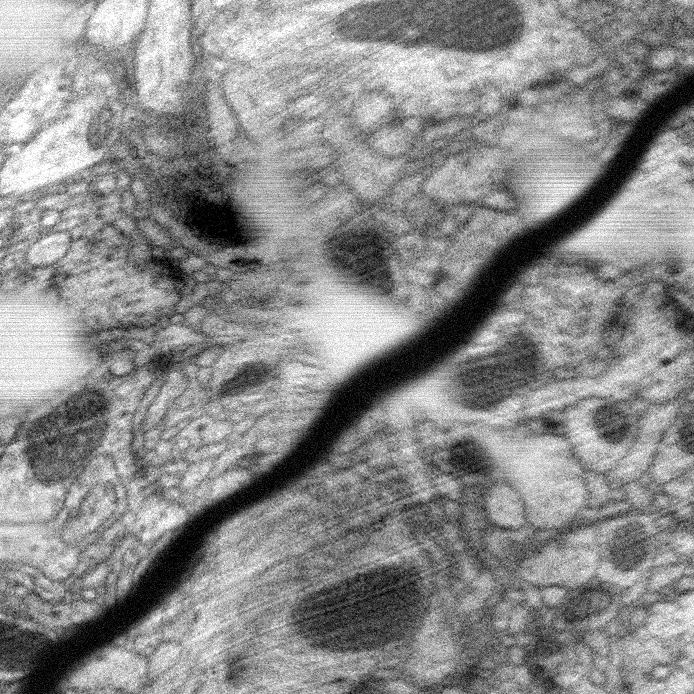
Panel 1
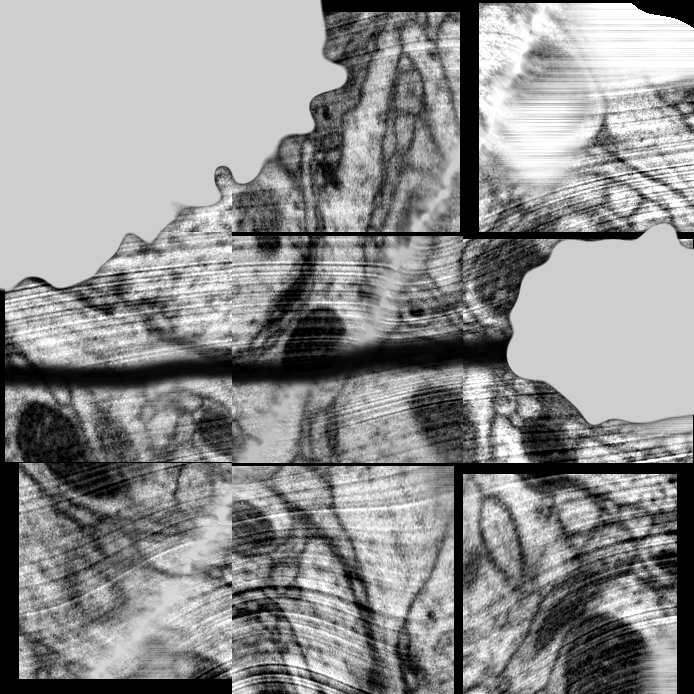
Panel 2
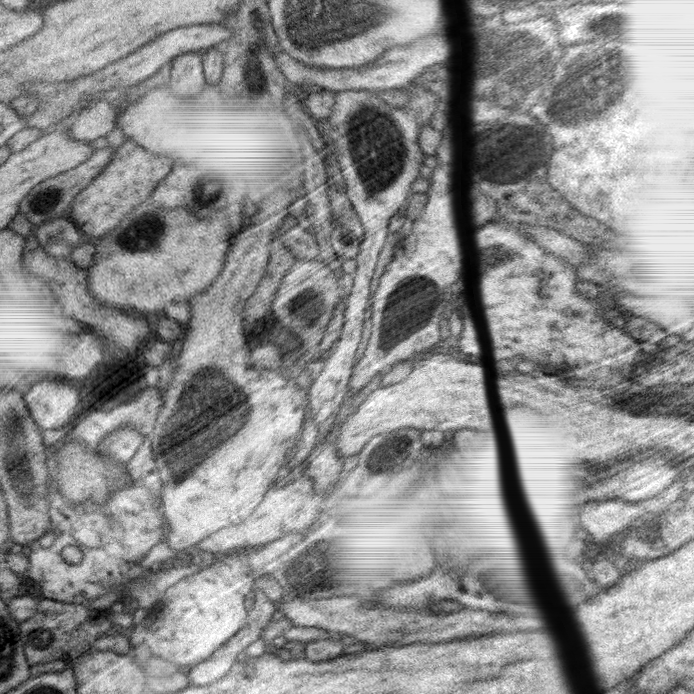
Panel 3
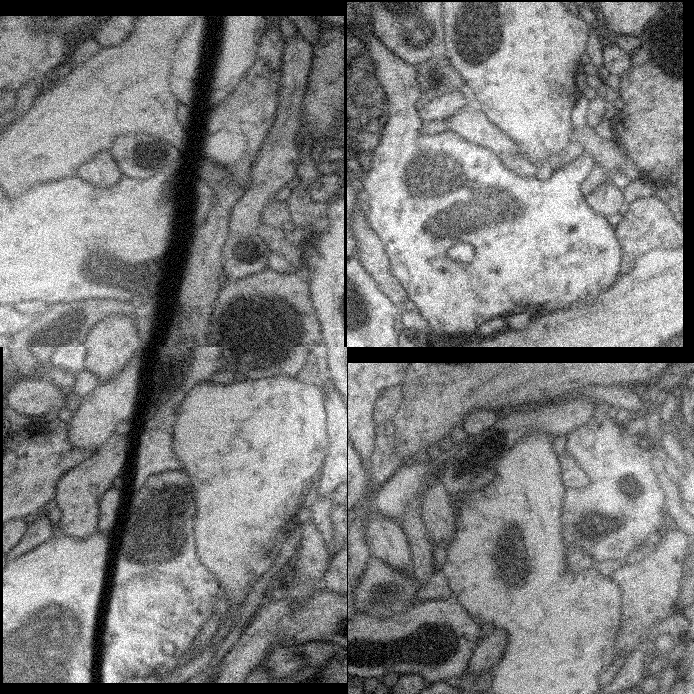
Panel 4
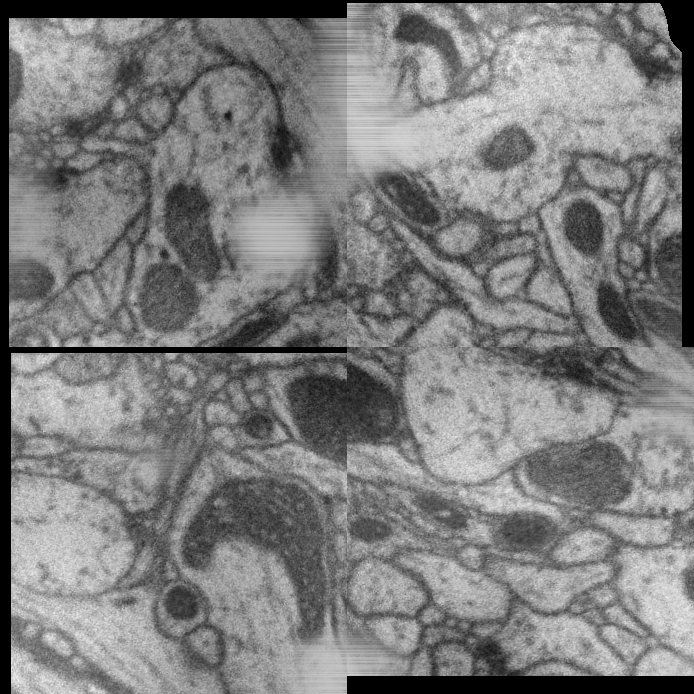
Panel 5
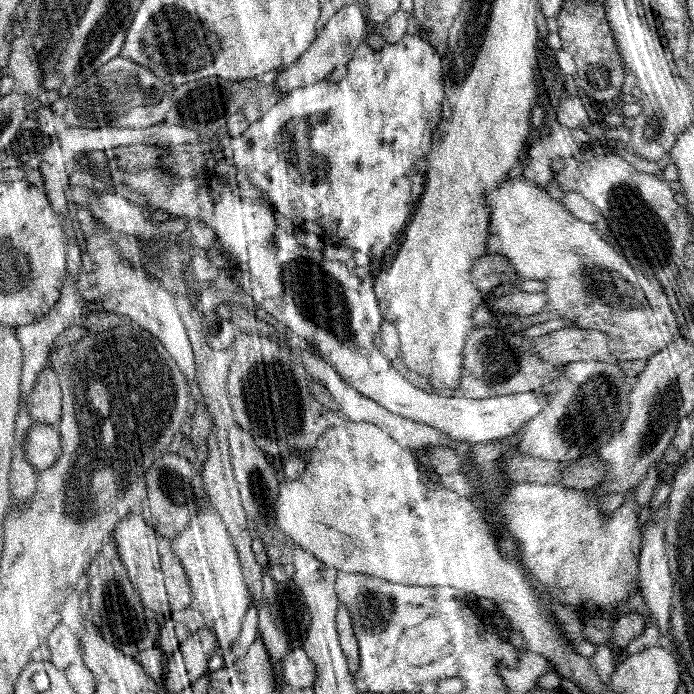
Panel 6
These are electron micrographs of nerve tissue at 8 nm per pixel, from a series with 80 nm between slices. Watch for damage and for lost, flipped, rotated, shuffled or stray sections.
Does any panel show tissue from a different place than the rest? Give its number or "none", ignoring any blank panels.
1

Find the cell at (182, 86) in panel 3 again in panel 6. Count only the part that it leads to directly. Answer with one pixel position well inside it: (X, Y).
(43, 445)

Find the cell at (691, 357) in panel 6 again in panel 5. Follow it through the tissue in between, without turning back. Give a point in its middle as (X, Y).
(582, 231)

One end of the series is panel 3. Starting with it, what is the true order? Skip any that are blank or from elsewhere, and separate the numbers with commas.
3, 2, 6, 4, 5

